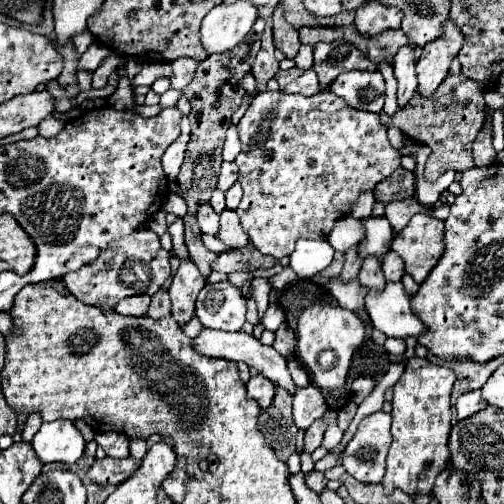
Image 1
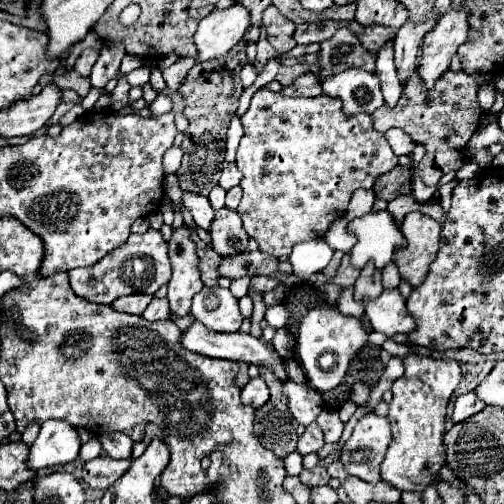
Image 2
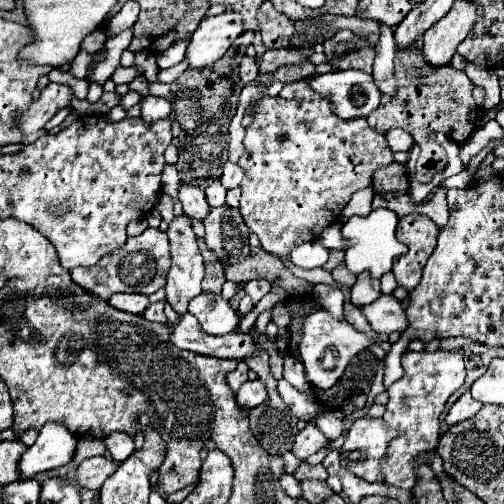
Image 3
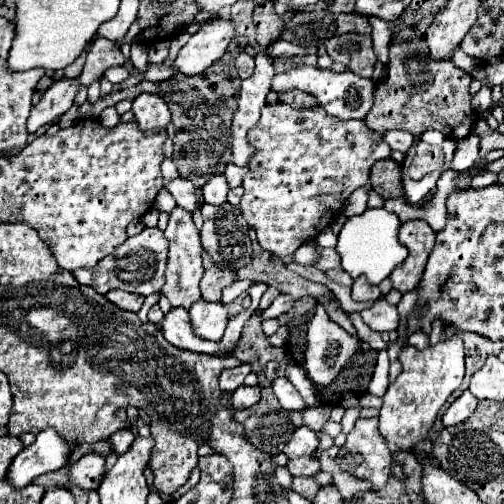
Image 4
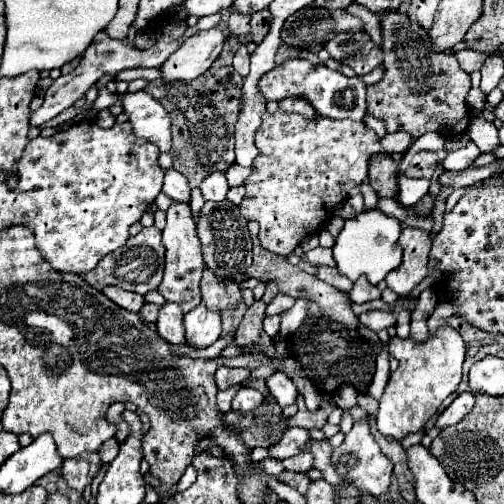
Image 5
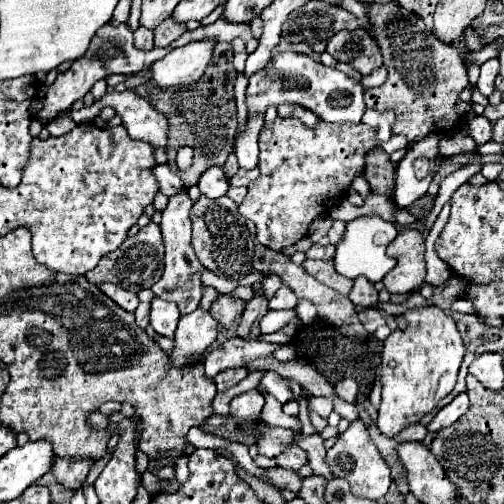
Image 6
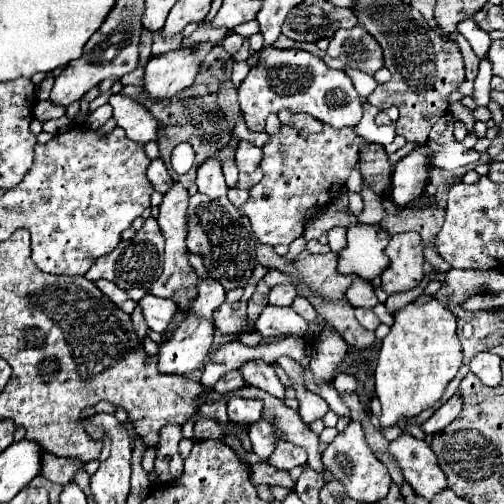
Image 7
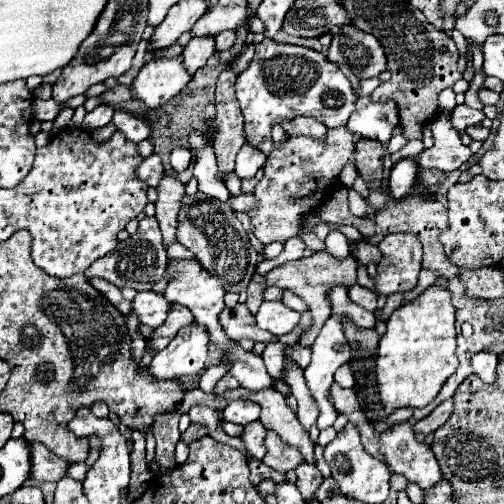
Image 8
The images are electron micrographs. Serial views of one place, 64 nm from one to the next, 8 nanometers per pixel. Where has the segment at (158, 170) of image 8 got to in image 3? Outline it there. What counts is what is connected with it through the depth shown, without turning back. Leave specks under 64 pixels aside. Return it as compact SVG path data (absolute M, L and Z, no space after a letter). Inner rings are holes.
M182 184L178 196L180 196L180 200L182 200L182 206L184 206L184 214L186 214L186 216L196 218L196 220L200 220L200 222L206 220L206 216L210 214L210 206L208 206L208 202L206 202L204 190L200 190L200 188L196 188L196 186Z

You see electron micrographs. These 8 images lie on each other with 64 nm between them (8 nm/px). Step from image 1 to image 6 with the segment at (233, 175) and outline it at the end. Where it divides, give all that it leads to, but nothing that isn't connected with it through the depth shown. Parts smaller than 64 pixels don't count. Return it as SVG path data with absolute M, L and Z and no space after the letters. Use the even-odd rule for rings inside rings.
M238 168L238 172L230 178L230 184L232 186L246 186L250 180L256 180L258 176L260 176L258 168L254 168L254 170L242 170L242 168Z

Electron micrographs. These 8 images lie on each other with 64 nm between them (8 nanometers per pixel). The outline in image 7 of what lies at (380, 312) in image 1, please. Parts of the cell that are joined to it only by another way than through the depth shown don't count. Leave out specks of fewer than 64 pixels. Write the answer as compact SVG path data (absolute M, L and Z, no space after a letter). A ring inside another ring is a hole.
M356 308L356 318L369 331L375 331L380 325L380 320L376 318L376 314L372 310L366 310L366 308Z

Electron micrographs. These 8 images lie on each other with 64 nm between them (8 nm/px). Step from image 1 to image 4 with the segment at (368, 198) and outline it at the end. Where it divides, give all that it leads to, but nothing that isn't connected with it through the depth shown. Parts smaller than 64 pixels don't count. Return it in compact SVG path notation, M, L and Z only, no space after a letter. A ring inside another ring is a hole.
M364 186L364 188L358 188L346 202L344 206L344 216L350 218L350 216L356 216L356 214L362 214L368 206L368 192L370 192L370 186Z

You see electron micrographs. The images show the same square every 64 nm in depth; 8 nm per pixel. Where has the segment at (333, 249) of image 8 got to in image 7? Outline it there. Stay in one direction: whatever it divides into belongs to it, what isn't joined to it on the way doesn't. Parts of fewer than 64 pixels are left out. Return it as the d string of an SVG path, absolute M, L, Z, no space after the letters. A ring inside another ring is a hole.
M334 226L328 232L328 244L330 244L332 252L340 252L340 248L344 248L344 244L346 244L346 228L344 226Z

